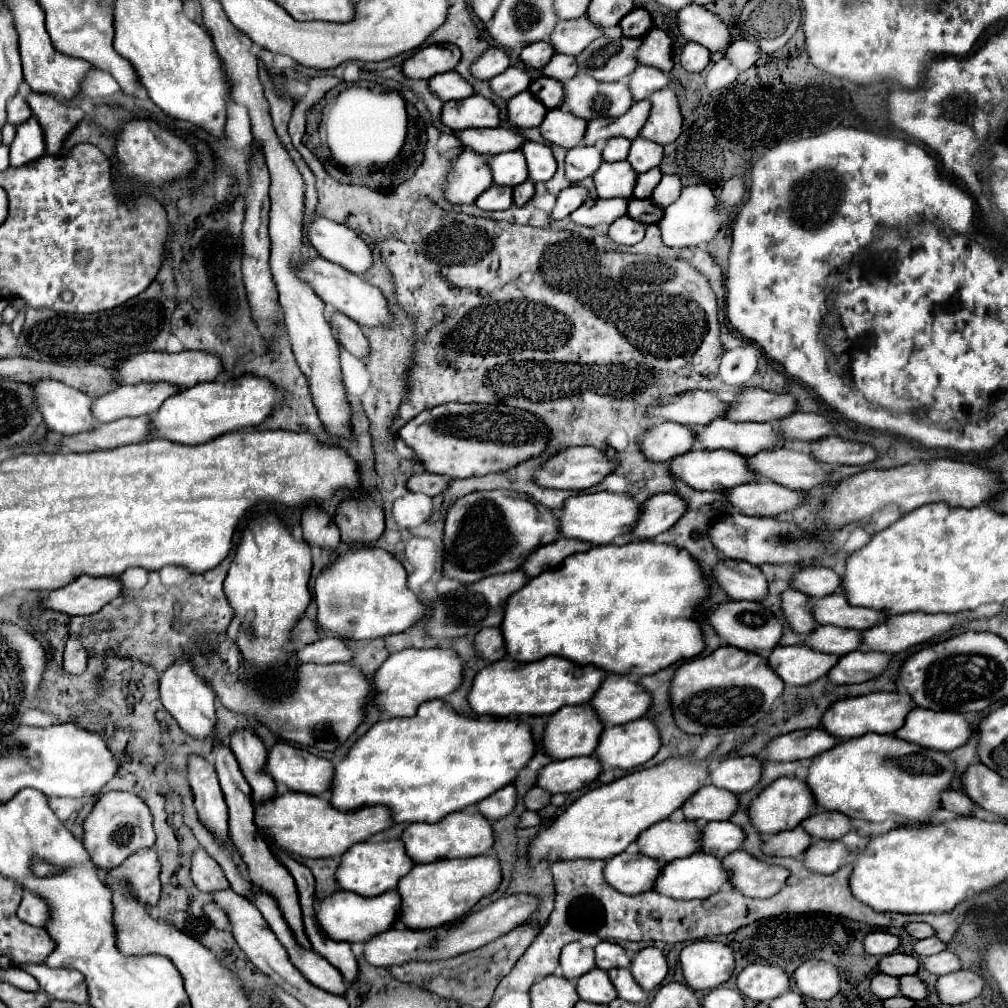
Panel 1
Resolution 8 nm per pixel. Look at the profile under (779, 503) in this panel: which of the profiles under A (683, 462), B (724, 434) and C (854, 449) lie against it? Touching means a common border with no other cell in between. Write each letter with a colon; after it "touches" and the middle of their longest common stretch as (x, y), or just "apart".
A: touches (738, 484)
B: apart
C: apart

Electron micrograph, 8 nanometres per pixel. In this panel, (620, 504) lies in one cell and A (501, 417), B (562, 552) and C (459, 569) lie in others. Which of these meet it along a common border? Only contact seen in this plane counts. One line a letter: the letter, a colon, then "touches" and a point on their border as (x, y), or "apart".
A: apart
B: touches (574, 538)
C: touches (559, 524)

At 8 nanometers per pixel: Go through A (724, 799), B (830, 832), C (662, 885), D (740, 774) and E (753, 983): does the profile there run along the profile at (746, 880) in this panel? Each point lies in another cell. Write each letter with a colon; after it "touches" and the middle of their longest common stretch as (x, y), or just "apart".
A: apart
B: apart
C: touches (724, 870)
D: apart
E: apart

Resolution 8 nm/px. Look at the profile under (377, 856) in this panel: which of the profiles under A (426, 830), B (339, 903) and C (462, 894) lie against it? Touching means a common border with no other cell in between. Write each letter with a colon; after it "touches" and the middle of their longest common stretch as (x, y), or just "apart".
A: touches (405, 851)
B: touches (365, 895)
C: touches (404, 875)

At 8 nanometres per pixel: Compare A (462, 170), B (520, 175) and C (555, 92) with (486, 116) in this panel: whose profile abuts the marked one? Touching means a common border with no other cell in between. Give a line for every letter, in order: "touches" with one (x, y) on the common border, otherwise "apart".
A: apart
B: apart
C: apart

